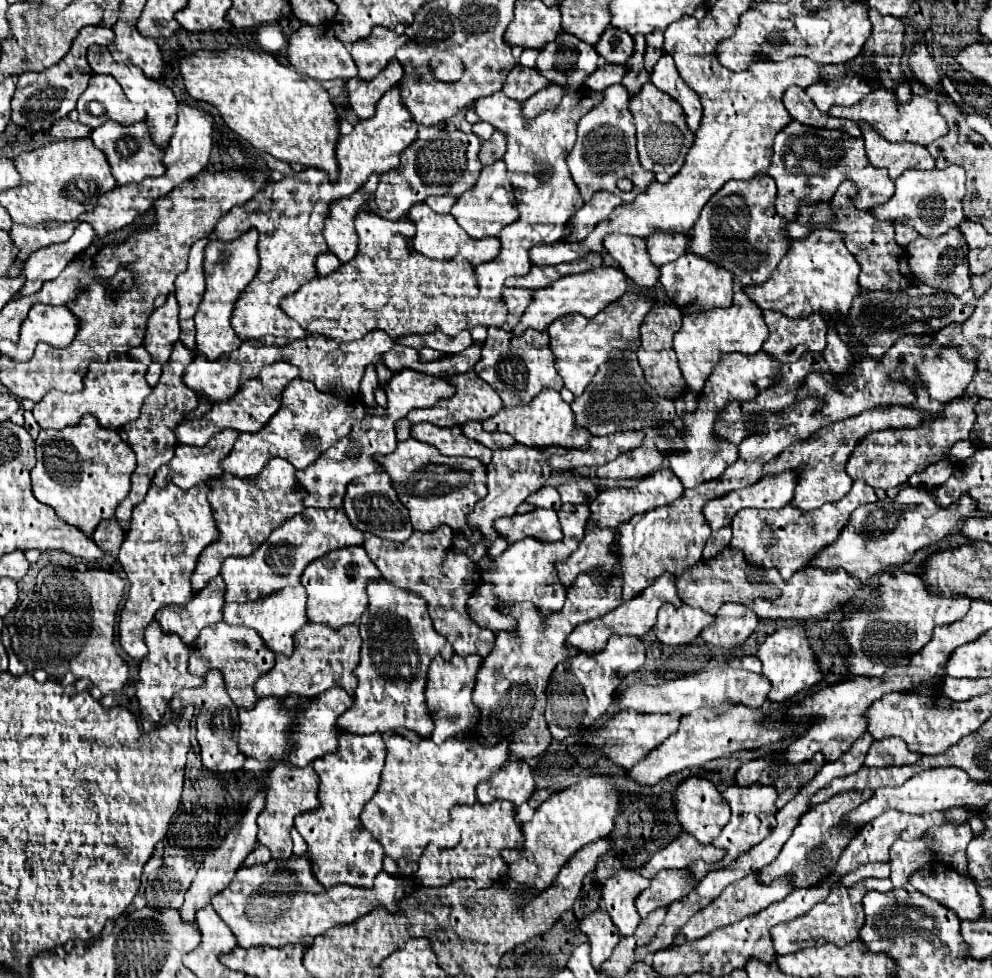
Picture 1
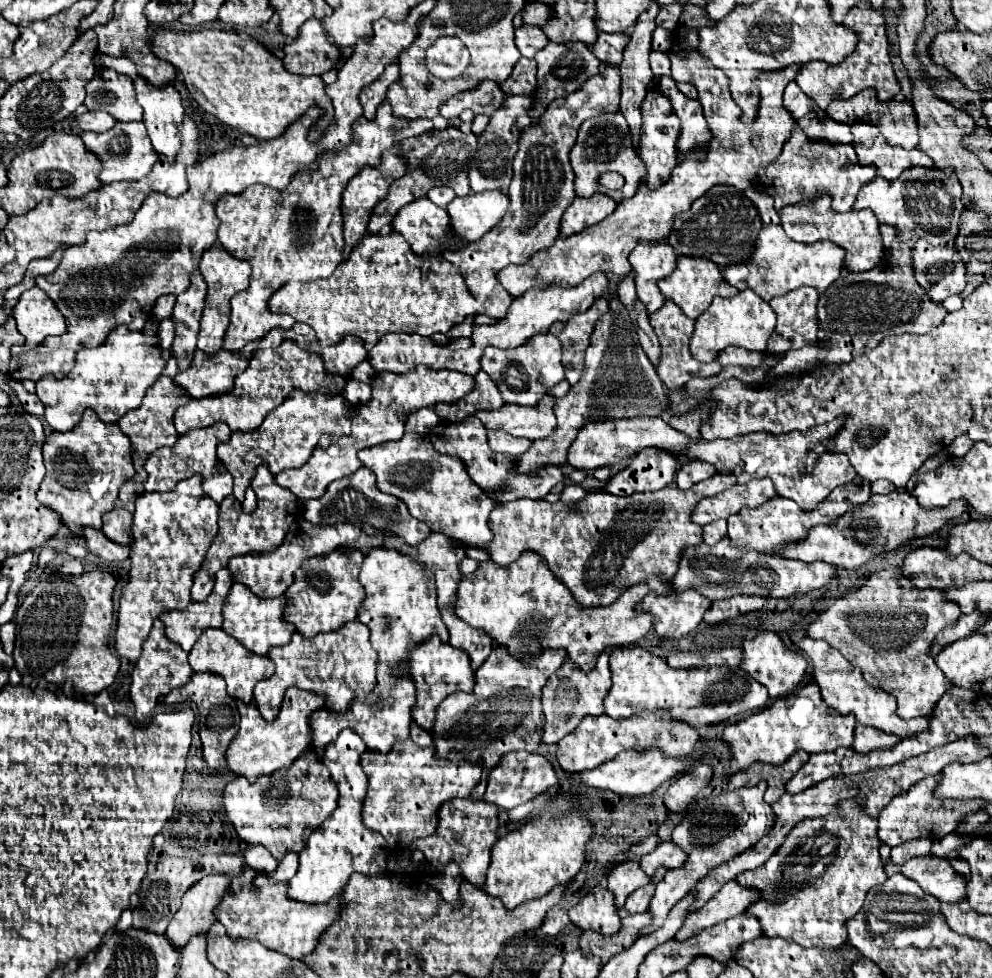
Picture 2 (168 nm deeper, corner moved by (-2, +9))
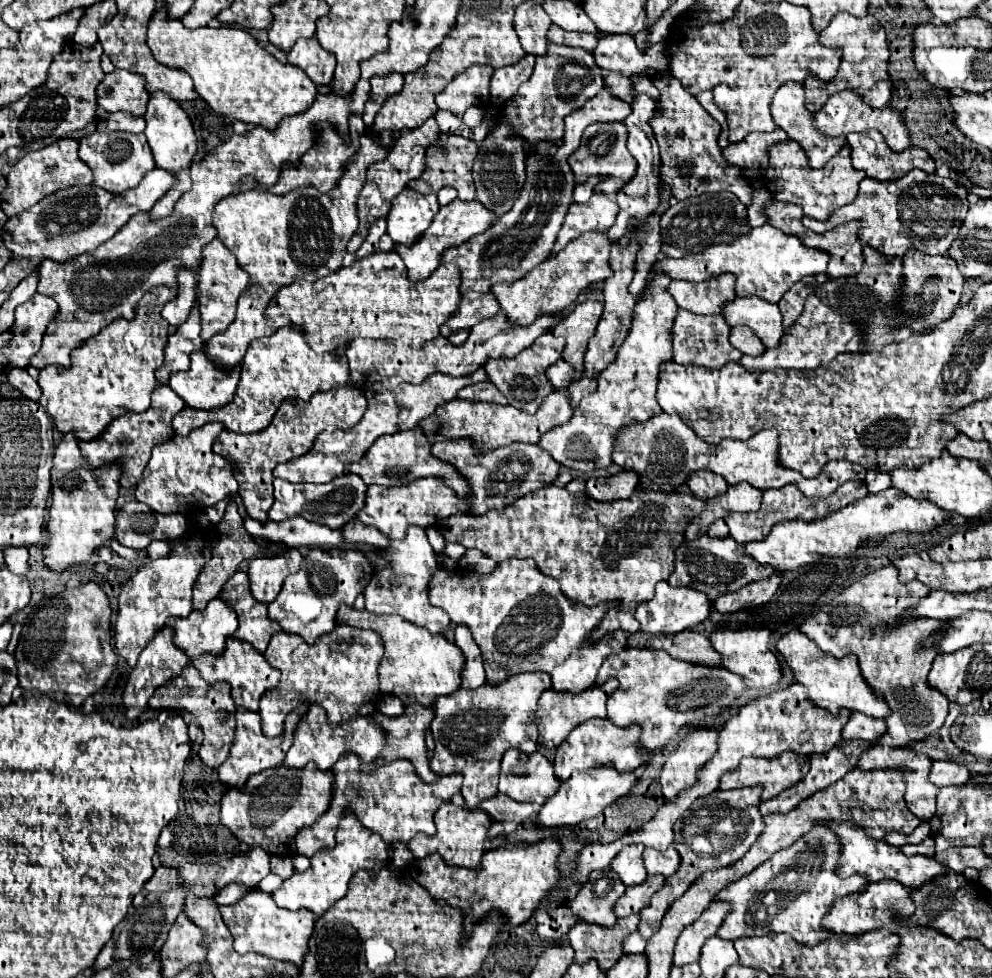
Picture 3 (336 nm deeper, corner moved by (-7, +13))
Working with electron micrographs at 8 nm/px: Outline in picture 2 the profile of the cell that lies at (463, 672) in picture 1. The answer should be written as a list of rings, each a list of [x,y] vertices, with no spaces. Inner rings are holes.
[[[436,635],[412,651],[408,673],[416,681],[416,703],[412,709],[412,717],[426,731],[430,731],[436,723],[436,707],[440,705],[440,701],[444,701],[444,697],[456,691],[470,693],[474,689],[474,669],[472,661],[468,661],[468,653],[452,649],[450,643],[442,643]]]

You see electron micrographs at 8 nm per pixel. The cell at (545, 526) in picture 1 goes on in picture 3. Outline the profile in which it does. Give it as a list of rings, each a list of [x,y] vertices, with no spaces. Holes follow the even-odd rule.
[[[547,485],[545,489],[537,489],[533,493],[527,493],[525,497],[517,499],[513,505],[505,507],[503,511],[489,511],[481,517],[471,517],[465,513],[455,513],[447,521],[439,523],[439,533],[445,537],[445,541],[457,541],[463,547],[471,549],[477,547],[479,551],[487,553],[495,561],[505,559],[533,559],[539,567],[539,571],[547,577],[553,577],[559,581],[561,591],[567,599],[573,603],[583,605],[597,605],[605,601],[617,601],[617,609],[625,615],[625,619],[611,619],[603,617],[601,625],[593,631],[593,637],[589,641],[601,641],[601,637],[613,637],[613,631],[623,629],[633,637],[639,631],[639,623],[635,619],[635,607],[643,601],[653,599],[655,585],[659,581],[667,581],[673,571],[675,561],[675,549],[683,543],[683,529],[699,517],[699,513],[705,509],[707,501],[699,501],[697,497],[689,493],[649,493],[645,499],[639,495],[631,495],[625,501],[611,501],[611,503],[599,503],[591,497],[585,497],[585,493],[569,493],[567,489]]]

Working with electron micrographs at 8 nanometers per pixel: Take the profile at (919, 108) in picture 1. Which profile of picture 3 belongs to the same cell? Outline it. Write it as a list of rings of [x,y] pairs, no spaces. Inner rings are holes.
[[[841,91],[841,93],[835,93],[833,97],[829,97],[829,101],[819,109],[819,113],[813,115],[813,123],[827,137],[841,137],[841,135],[849,135],[849,133],[863,133],[863,131],[875,129],[885,137],[885,143],[895,153],[901,153],[911,145],[909,133],[907,133],[907,129],[903,125],[903,117],[901,117],[899,111],[895,111],[891,107],[873,109],[873,107],[865,105],[863,99],[853,91]]]

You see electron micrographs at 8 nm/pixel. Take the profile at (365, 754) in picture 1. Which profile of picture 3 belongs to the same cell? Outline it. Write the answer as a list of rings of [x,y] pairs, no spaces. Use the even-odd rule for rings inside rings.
[[[347,815],[339,823],[335,849],[319,851],[311,859],[311,867],[307,871],[295,873],[277,891],[273,891],[271,897],[281,909],[291,909],[291,911],[309,909],[315,917],[321,917],[323,913],[327,913],[327,909],[335,901],[345,897],[347,887],[349,887],[349,879],[353,877],[355,871],[383,869],[383,867],[387,867],[387,863],[389,863],[389,845],[379,835],[365,831],[363,825],[359,821],[355,821],[353,815]]]

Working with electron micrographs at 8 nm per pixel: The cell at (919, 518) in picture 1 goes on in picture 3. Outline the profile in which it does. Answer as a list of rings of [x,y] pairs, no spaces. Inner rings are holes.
[[[889,487],[881,493],[869,493],[861,501],[853,501],[845,509],[829,513],[829,517],[823,517],[819,521],[781,521],[771,529],[771,533],[763,541],[747,543],[743,549],[759,565],[771,565],[775,571],[785,573],[799,569],[801,565],[807,563],[843,559],[855,553],[867,537],[879,537],[879,535],[883,537],[897,531],[923,533],[941,525],[945,519],[947,513],[943,509],[937,509],[937,505],[913,499],[907,493]]]

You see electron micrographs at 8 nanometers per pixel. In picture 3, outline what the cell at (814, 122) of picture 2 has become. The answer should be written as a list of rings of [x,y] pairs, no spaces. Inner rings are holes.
[[[789,81],[789,83],[781,85],[781,89],[775,91],[773,103],[771,103],[771,115],[777,123],[777,127],[781,127],[789,139],[797,141],[801,145],[801,149],[805,149],[805,155],[813,169],[821,169],[845,145],[845,137],[825,137],[813,127],[813,113],[809,113],[805,109],[805,91],[803,91],[801,83]]]

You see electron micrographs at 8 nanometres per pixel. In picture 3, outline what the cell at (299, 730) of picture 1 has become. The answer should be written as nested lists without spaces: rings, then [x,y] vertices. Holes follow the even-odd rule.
[[[301,703],[293,713],[287,715],[287,721],[285,721],[285,733],[277,739],[271,739],[271,737],[263,737],[261,733],[261,719],[259,719],[259,713],[251,713],[251,711],[245,711],[245,709],[237,709],[235,713],[235,739],[233,739],[233,745],[231,745],[231,751],[229,751],[229,757],[225,759],[223,765],[217,767],[217,775],[219,775],[219,783],[225,785],[225,787],[231,787],[231,789],[243,789],[247,777],[255,775],[255,773],[261,773],[265,769],[273,769],[273,767],[279,767],[281,761],[285,759],[285,753],[289,751],[291,747],[291,739],[293,739],[293,729],[297,725],[297,721],[307,713],[309,705],[307,703]]]

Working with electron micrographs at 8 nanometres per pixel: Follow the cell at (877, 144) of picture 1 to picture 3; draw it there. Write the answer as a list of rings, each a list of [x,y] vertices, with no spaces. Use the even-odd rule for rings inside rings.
[[[877,131],[849,133],[847,145],[851,147],[851,165],[877,181],[895,181],[911,169],[935,171],[935,163],[927,151],[913,147],[913,159],[905,153],[893,153]]]

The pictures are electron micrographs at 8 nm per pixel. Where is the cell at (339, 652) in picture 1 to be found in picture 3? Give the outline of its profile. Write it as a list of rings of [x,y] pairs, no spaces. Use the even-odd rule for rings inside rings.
[[[339,625],[315,645],[307,645],[301,637],[279,631],[263,655],[271,667],[281,671],[279,685],[261,697],[261,729],[267,737],[281,737],[287,713],[301,701],[321,705],[327,711],[329,725],[365,717],[377,709],[377,665],[383,657],[383,643],[373,631]]]

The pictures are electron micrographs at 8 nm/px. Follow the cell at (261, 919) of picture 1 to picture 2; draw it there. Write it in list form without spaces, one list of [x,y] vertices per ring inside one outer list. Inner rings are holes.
[[[244,867],[244,873],[230,881],[228,891],[214,909],[214,915],[226,927],[230,939],[242,937],[260,941],[268,949],[302,959],[316,949],[320,935],[328,929],[328,925],[332,925],[332,921],[336,921],[336,909],[340,909],[340,895],[324,905],[304,905],[302,901],[292,901],[288,897],[288,881],[278,883],[266,873]]]

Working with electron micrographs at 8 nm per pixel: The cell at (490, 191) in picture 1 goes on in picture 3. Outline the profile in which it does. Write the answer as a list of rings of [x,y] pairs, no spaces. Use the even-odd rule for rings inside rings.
[[[455,199],[453,203],[449,203],[449,205],[445,205],[445,207],[439,209],[439,213],[433,217],[433,223],[419,237],[417,243],[413,243],[411,247],[395,245],[393,251],[399,253],[401,259],[405,261],[409,281],[421,281],[421,279],[429,277],[439,267],[441,253],[447,247],[457,247],[457,245],[465,243],[473,235],[479,235],[481,231],[485,231],[491,223],[493,223],[493,213],[489,209],[485,209],[479,201],[459,201],[459,199]]]

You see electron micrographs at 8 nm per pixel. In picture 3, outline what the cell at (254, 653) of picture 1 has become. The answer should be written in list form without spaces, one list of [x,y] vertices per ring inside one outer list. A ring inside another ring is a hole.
[[[229,637],[227,649],[221,657],[201,655],[201,657],[197,657],[197,661],[193,661],[193,665],[207,683],[227,681],[231,685],[231,697],[233,697],[235,705],[243,707],[247,711],[259,711],[261,695],[269,689],[275,689],[279,683],[279,671],[271,669],[271,665],[265,661],[265,657],[259,651],[255,651],[253,645],[233,639],[233,637]]]

